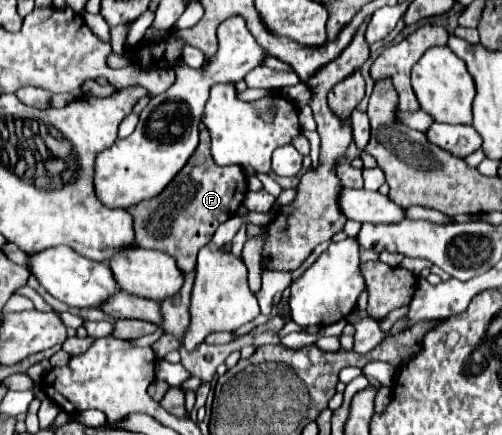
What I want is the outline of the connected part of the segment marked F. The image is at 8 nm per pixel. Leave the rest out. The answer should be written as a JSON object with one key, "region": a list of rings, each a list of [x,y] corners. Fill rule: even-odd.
{"region":[[[201,128],[199,132],[199,146],[189,158],[189,162],[183,166],[181,174],[169,182],[169,186],[135,206],[129,206],[127,212],[133,216],[133,230],[137,246],[161,250],[175,258],[177,268],[181,272],[191,272],[197,262],[197,252],[213,238],[219,224],[235,216],[237,208],[245,200],[247,192],[247,178],[241,166],[217,166],[209,152],[209,132],[207,128]],[[161,206],[183,206],[177,210],[175,218],[173,212],[161,216]]]}

